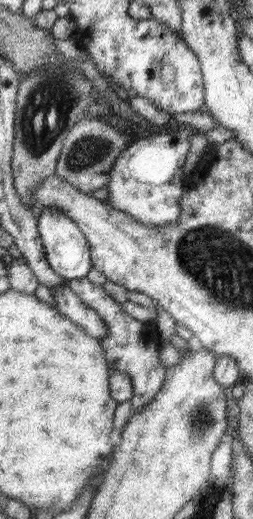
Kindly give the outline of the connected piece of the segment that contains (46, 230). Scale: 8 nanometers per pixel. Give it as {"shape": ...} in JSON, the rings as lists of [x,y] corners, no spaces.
{"shape":[[[55,206],[37,211],[37,226],[40,228],[49,265],[66,280],[86,278],[86,274],[90,272],[93,265],[90,264],[92,248],[88,246],[89,242],[86,242],[87,238],[84,238],[85,234],[81,231],[81,227]]]}

